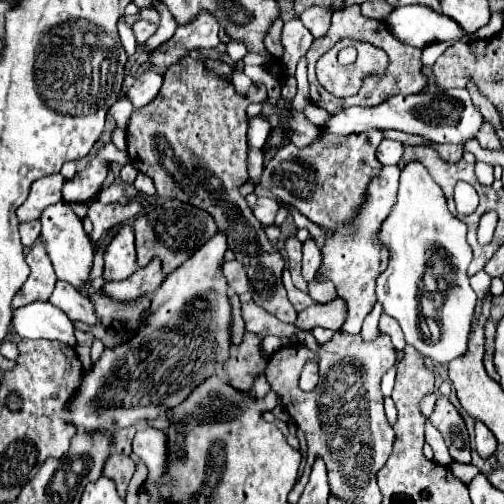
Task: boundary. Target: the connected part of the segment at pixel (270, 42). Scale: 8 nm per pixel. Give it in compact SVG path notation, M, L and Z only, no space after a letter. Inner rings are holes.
M277 19L277 21L273 23L269 35L265 37L265 47L267 47L269 53L275 57L281 57L284 52L283 47L281 47L281 27L283 27L283 21Z

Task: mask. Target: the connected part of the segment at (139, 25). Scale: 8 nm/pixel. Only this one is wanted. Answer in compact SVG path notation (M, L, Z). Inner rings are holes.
M139 19L135 25L133 25L133 31L135 31L135 37L139 43L145 43L155 31L157 31L157 25L151 23L151 21L145 21L145 19Z

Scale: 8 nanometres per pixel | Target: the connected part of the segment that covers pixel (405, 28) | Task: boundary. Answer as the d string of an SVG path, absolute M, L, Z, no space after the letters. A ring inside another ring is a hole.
M427 5L395 7L387 19L389 31L405 45L423 49L437 41L455 41L469 37L453 19L433 11Z

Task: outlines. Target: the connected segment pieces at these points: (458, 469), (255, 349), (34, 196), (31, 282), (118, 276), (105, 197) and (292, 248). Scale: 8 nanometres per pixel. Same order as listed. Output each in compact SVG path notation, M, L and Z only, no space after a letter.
M453 462L449 465L452 473L464 483L469 483L476 475L481 473L480 469L473 464Z
M247 333L247 337L237 347L237 355L223 363L223 369L231 377L235 389L251 391L255 379L265 373L267 357L261 353L261 337L257 333Z
M61 173L37 179L31 185L31 193L29 193L27 201L17 209L19 221L39 219L45 207L61 201L61 187L63 187L63 183L65 183L65 179L63 179Z
M37 241L31 247L31 251L27 253L27 265L29 265L31 273L29 273L29 279L25 281L25 285L13 297L13 309L25 307L33 301L47 301L51 291L55 289L57 275L53 271L53 265L51 265L49 255L41 241Z
M123 225L109 247L105 249L105 281L123 281L137 271L135 259L135 231L131 225Z
M123 182L120 185L111 185L102 189L98 200L104 204L117 202L125 195L125 191L126 184Z
M293 235L293 237L287 237L285 239L283 253L287 255L287 265L289 265L289 271L291 271L291 277L293 277L295 287L307 293L307 287L309 285L305 285L305 279L301 275L302 247L303 243Z

